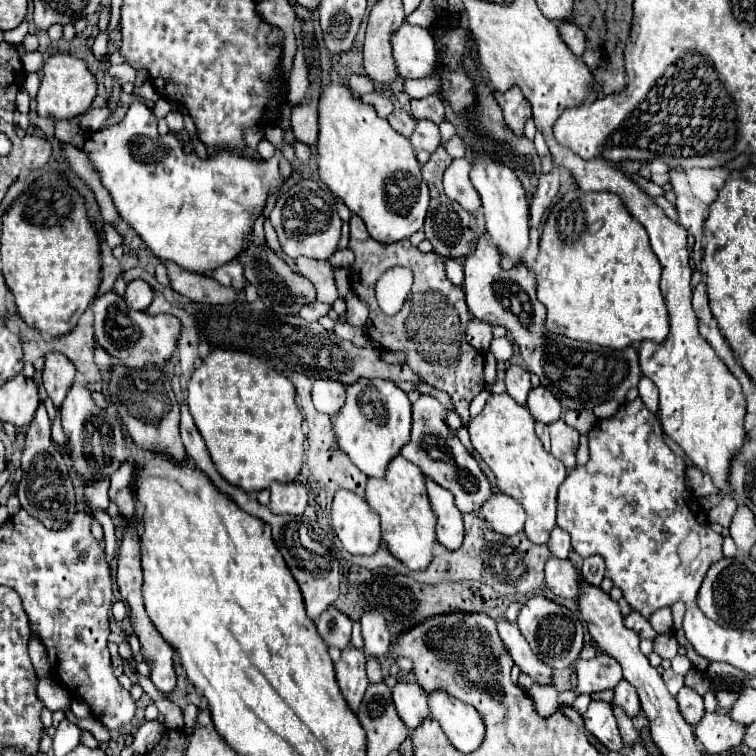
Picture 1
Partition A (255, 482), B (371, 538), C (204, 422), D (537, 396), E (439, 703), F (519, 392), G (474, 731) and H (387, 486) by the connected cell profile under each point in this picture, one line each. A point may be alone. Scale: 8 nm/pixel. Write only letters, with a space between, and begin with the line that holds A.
A C
B
D
E G
F
H

